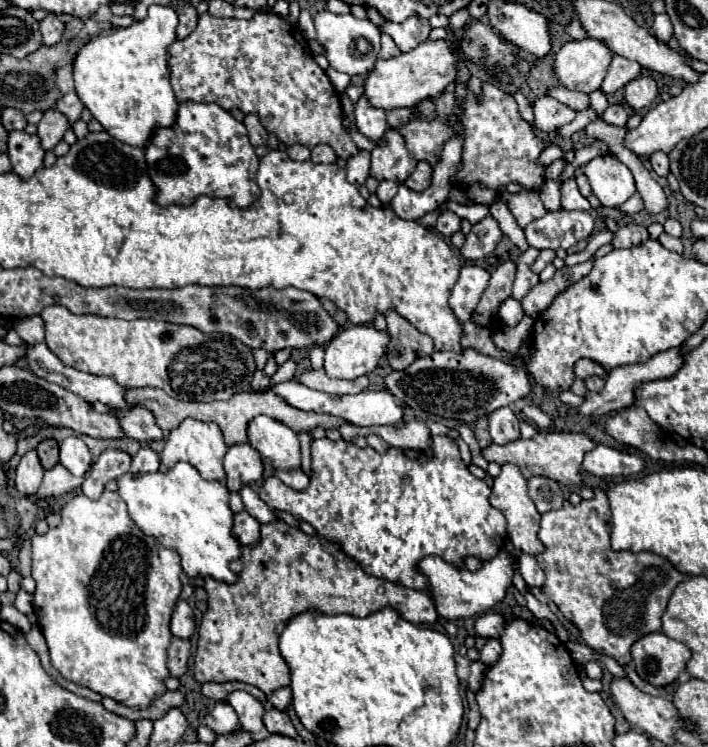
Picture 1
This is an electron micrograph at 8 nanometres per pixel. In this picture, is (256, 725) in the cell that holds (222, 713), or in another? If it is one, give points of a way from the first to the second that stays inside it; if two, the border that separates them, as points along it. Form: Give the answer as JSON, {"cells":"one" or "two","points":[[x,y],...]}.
{"cells":"two","points":[[225,702],[228,702],[234,708],[234,711],[238,716],[241,728]]}

